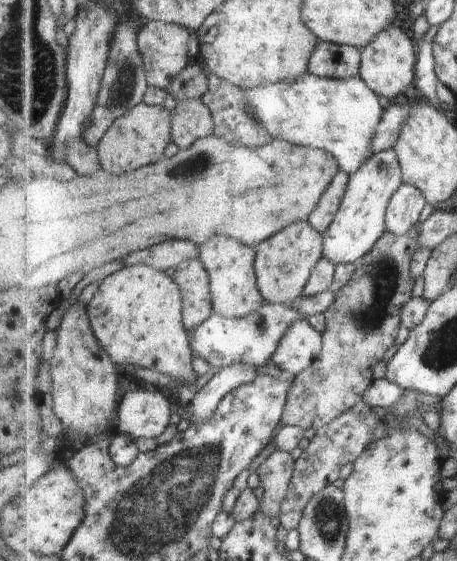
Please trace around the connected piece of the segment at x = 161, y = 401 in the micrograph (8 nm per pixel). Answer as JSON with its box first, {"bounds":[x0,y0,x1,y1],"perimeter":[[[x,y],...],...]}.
{"bounds":[118,387,172,441],"perimeter":[[[145,387],[126,392],[119,408],[118,431],[125,432],[137,441],[141,438],[156,439],[166,432],[172,422],[172,406],[168,394],[159,388]]]}

